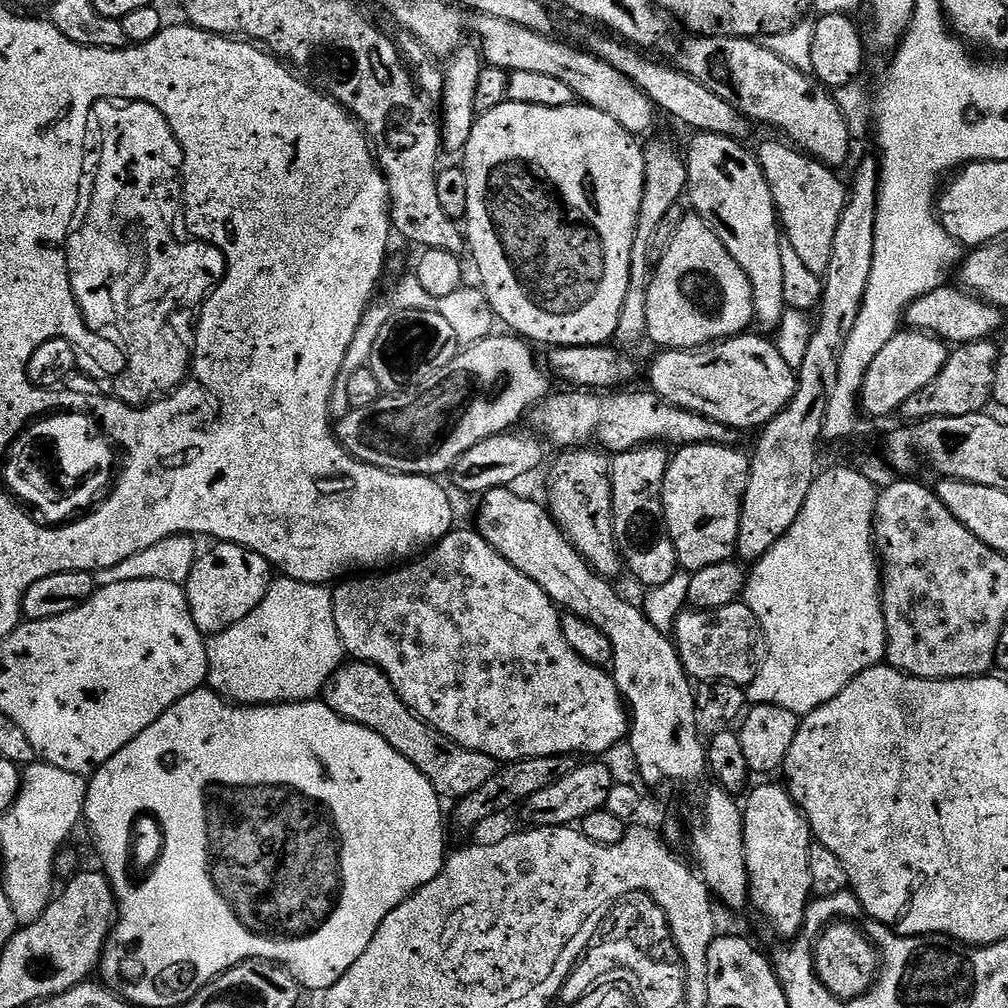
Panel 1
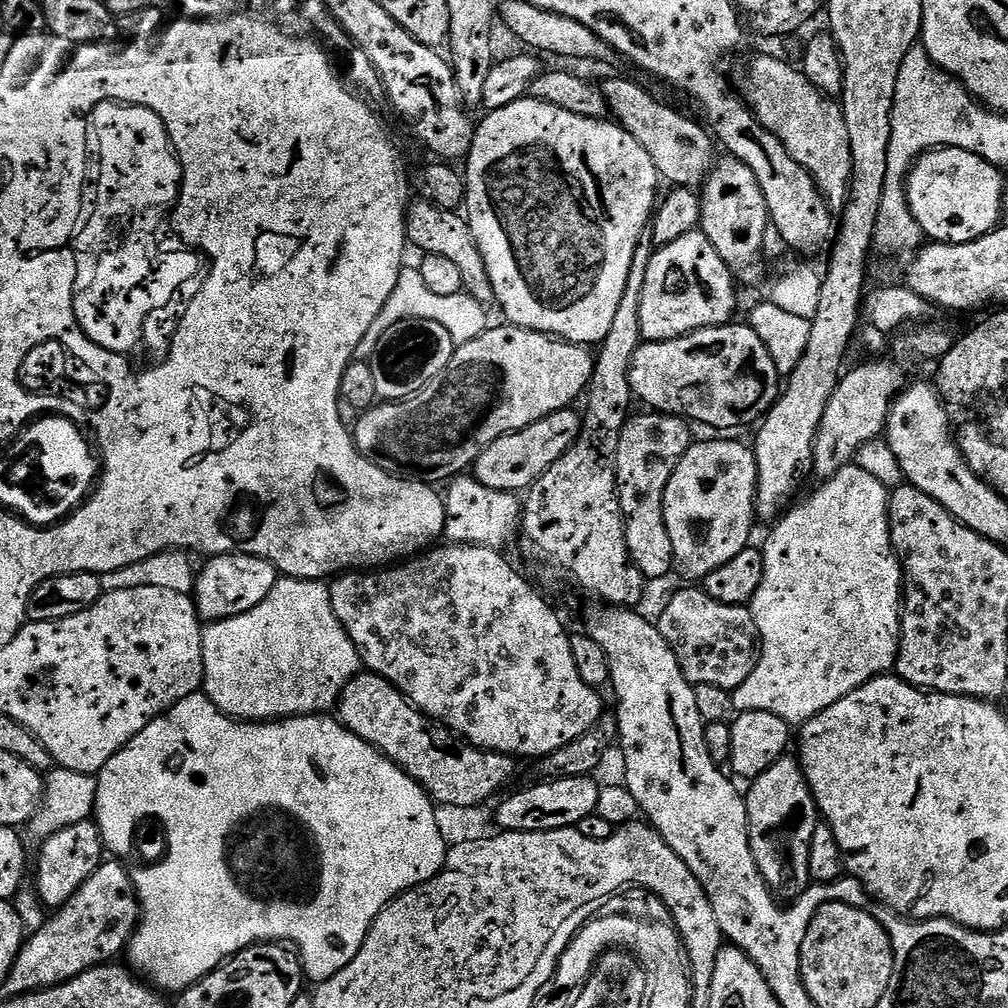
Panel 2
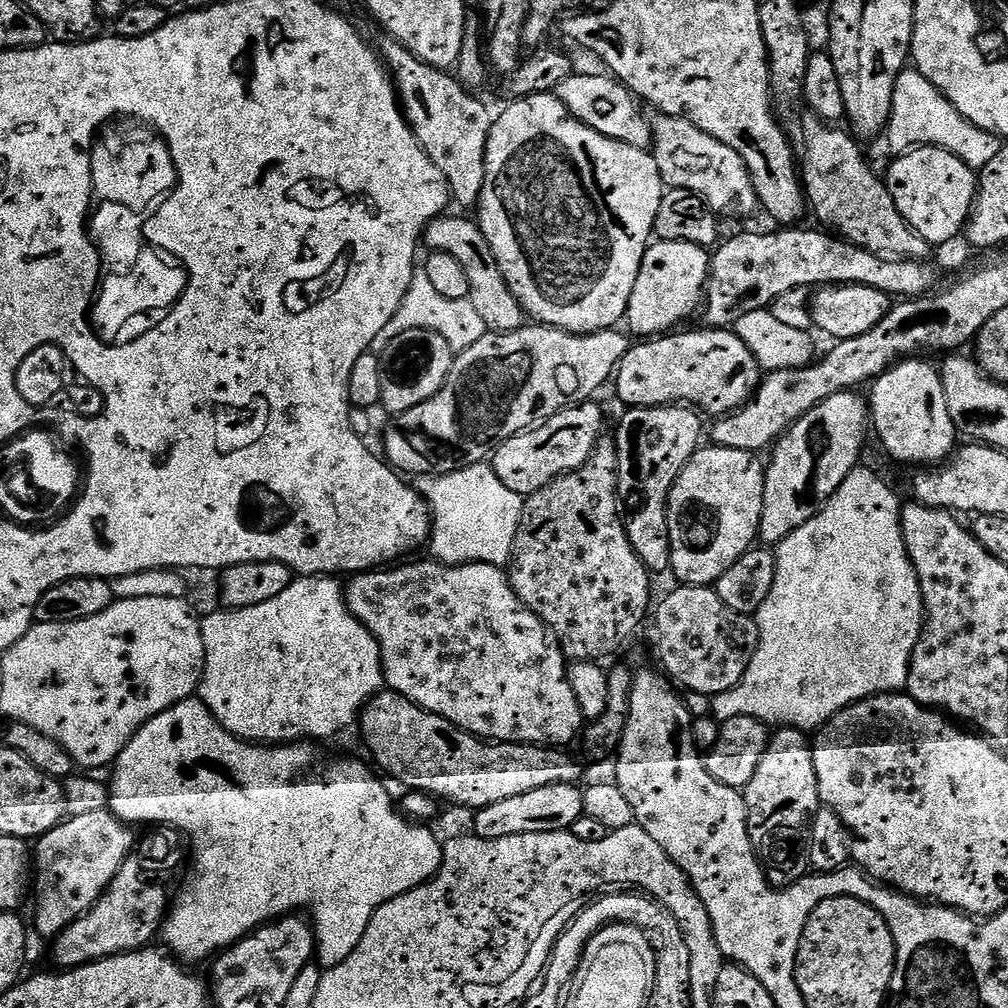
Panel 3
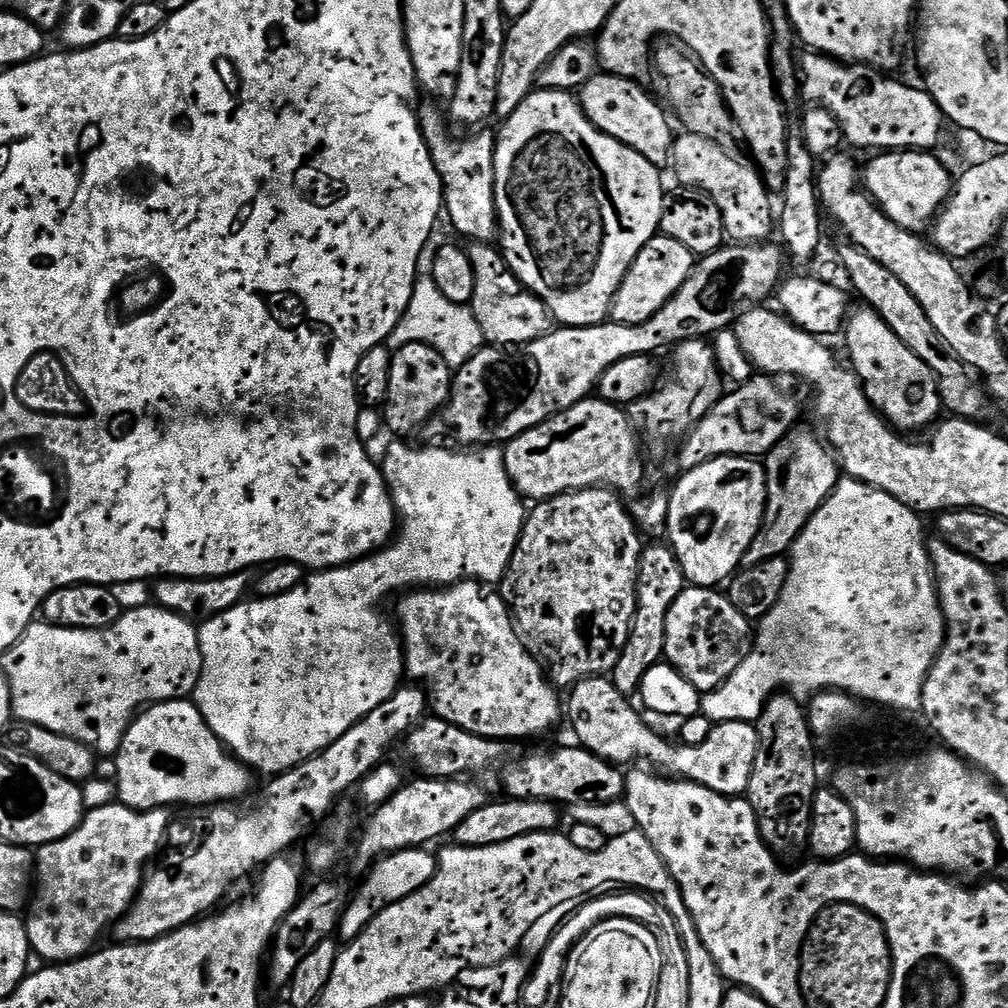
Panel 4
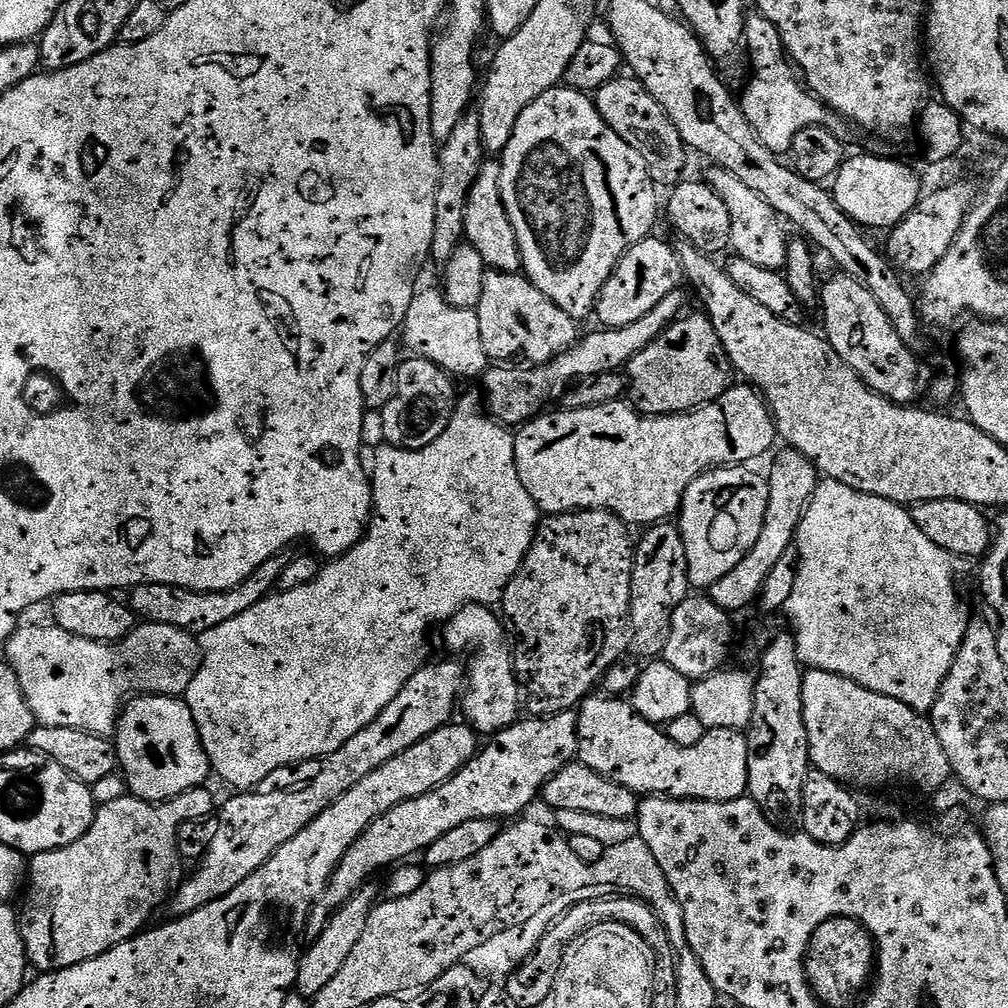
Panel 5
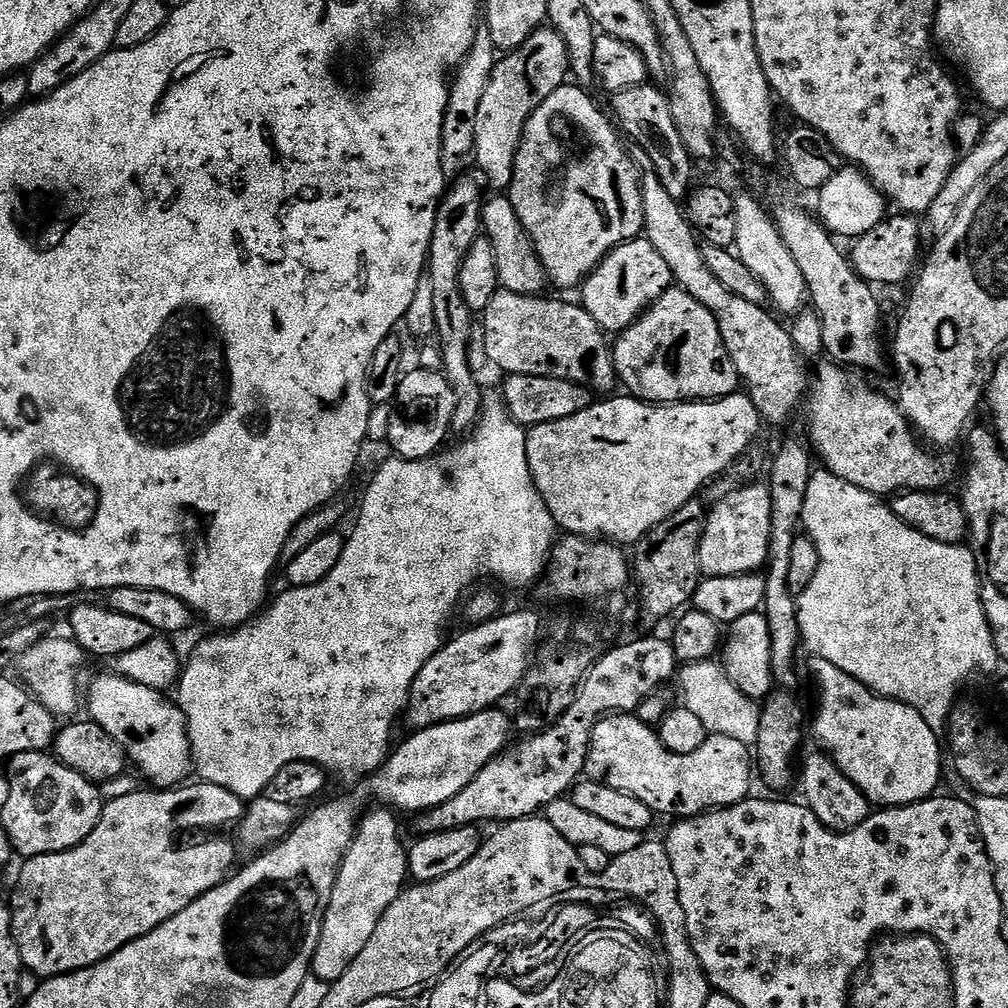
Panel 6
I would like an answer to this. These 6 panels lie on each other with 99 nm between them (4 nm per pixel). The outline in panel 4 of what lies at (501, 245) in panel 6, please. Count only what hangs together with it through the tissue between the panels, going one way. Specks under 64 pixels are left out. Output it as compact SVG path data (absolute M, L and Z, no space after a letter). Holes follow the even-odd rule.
M421 103L418 108L420 129L424 135L426 146L430 150L430 158L434 162L434 166L444 183L443 211L446 213L446 220L448 216L453 230L458 235L465 236L465 241L475 242L477 244L491 244L497 239L500 230L500 223L496 214L496 195L494 194L494 150L496 149L496 142L493 133L491 131L489 133L480 132L477 136L464 142L455 140L451 132L453 129L450 127L445 113L441 109L440 113L436 109L439 107L435 103L427 103Z

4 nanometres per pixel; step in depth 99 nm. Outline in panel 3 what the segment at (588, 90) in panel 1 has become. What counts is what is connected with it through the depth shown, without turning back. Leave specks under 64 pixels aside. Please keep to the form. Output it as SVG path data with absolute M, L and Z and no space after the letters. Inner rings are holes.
M683 116L651 117L652 147L650 149L658 162L658 170L669 189L681 188L697 193L716 214L733 208L740 216L757 211L758 201L746 162L730 146L718 142Z

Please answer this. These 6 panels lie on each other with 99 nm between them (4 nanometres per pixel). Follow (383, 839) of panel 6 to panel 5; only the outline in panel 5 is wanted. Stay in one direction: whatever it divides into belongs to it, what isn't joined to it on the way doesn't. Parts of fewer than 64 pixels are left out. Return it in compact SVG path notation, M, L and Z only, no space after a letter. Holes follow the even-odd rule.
M365 886L359 888L341 908L332 913L322 934L314 937L309 948L303 949L296 975L295 991L302 996L314 998L322 990L326 990L326 986L330 986L330 982L334 982L334 974L338 974L338 970L342 970L342 966L346 962L346 958L350 958L354 946L358 946L358 938L362 938L362 930L366 930L366 922L377 903L378 897L376 897L375 890L372 889L372 886Z

